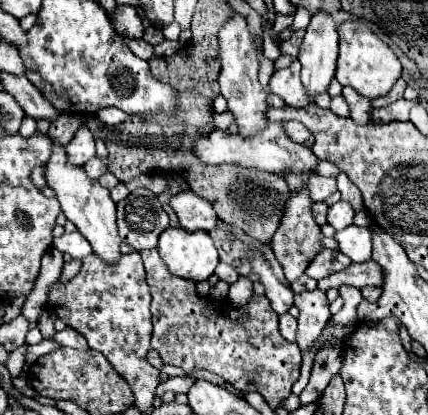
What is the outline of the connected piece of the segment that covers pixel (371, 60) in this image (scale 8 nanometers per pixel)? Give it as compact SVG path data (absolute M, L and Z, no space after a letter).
M347 21L337 27L337 33L339 33L339 59L335 79L341 85L351 85L359 95L367 99L385 97L401 75L401 63L397 55L365 23Z

